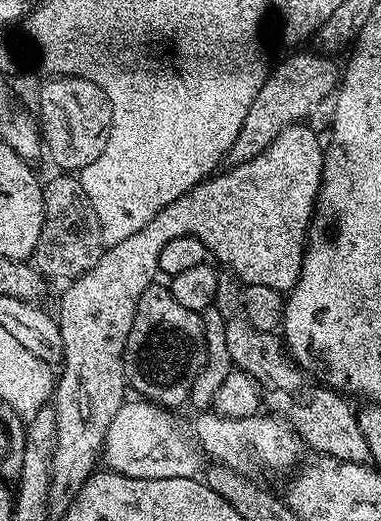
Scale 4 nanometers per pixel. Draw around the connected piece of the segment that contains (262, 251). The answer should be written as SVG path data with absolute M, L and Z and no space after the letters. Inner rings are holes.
M301 121L281 127L278 135L254 158L229 166L229 171L221 170L201 179L185 195L180 195L170 201L170 205L161 208L154 218L138 229L138 233L126 237L126 241L118 241L118 245L107 248L101 254L100 260L86 275L88 299L92 299L92 315L96 315L96 323L104 327L104 335L112 331L112 335L120 335L120 339L124 339L124 331L131 331L128 323L120 323L120 319L116 319L116 315L120 315L120 307L124 307L124 295L128 295L128 291L144 291L153 283L155 275L152 274L158 271L158 253L162 253L162 249L166 249L166 241L174 241L174 237L189 235L202 241L209 256L221 268L231 272L241 284L266 285L281 293L291 291L304 264L303 258L297 256L301 254L305 242L304 230L312 219L312 206L317 206L320 178L324 175L325 148L322 139L320 143L319 137L308 125Z

